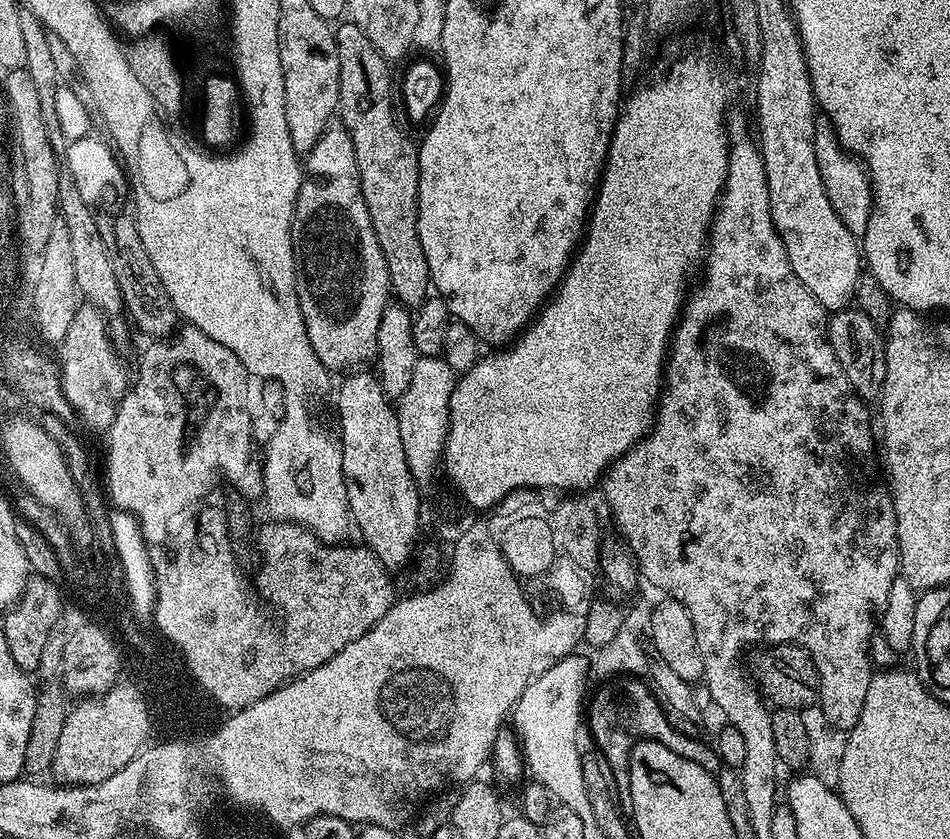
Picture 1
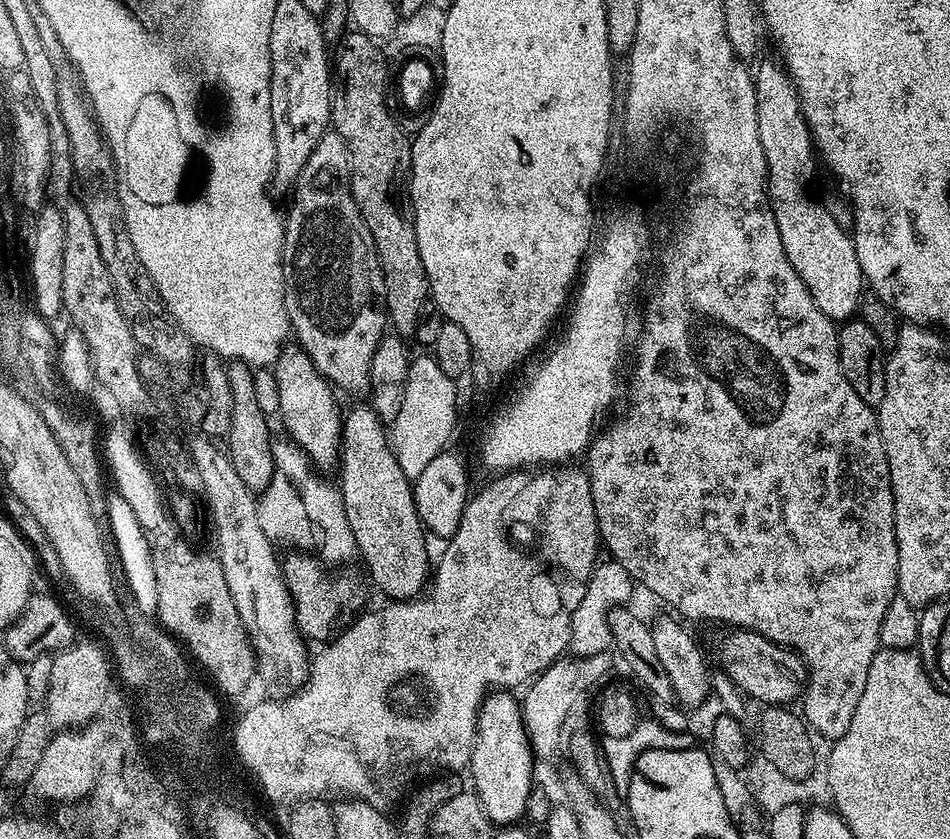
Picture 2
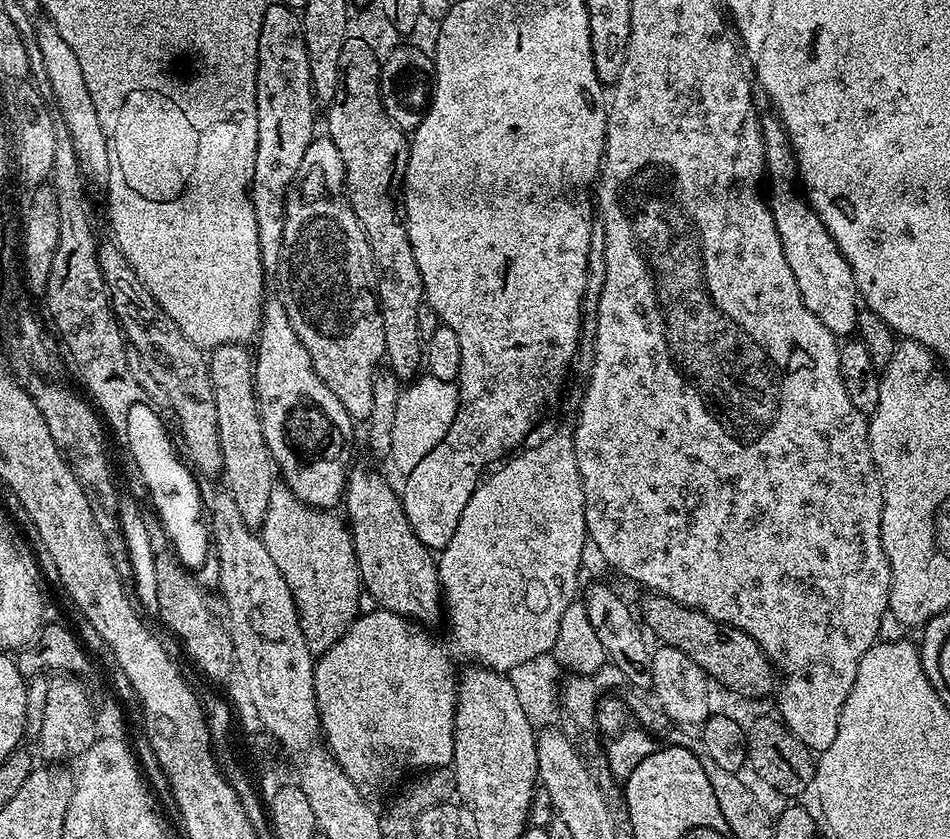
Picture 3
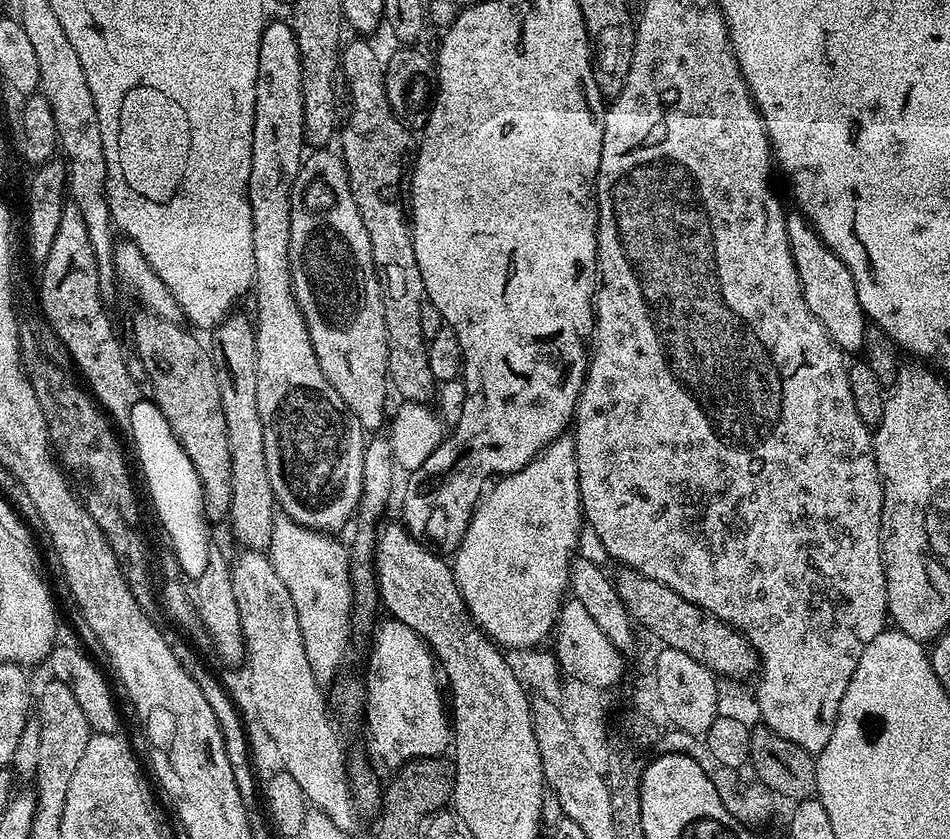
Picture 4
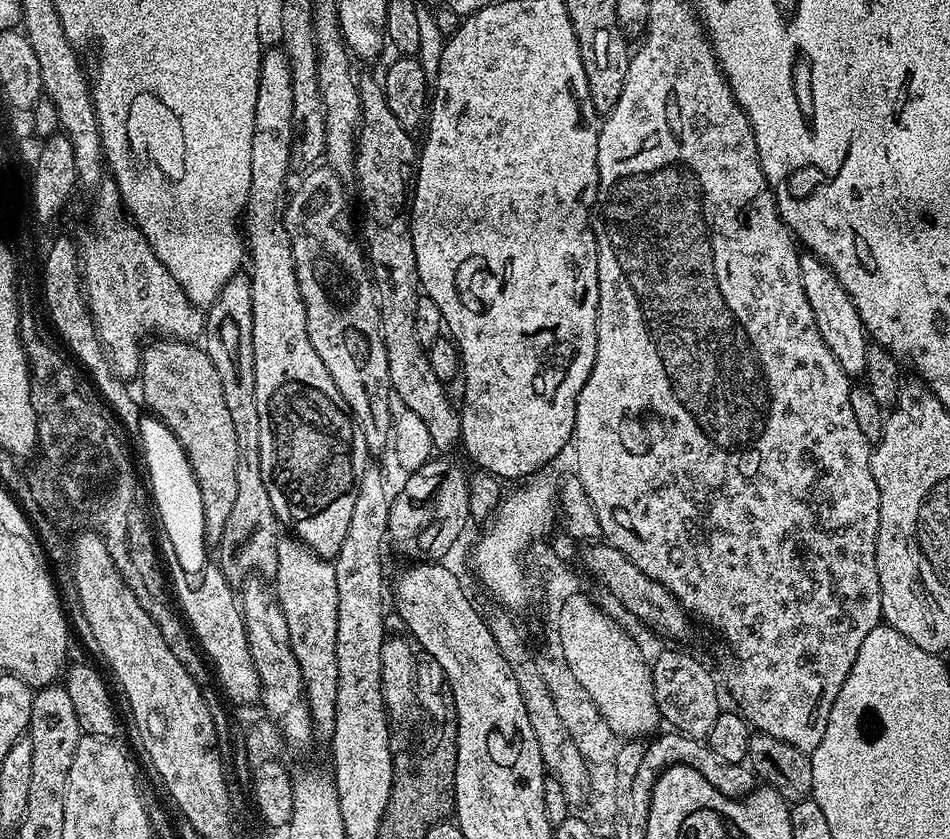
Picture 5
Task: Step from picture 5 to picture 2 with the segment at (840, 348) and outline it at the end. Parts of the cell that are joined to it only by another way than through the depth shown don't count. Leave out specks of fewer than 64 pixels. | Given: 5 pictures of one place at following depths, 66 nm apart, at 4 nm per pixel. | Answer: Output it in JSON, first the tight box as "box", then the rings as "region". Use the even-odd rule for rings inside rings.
{"box":[754,60,866,322],"region":[[[773,60],[762,61],[760,69],[754,72],[758,138],[762,138],[762,154],[766,154],[768,200],[772,204],[774,222],[778,222],[778,234],[782,234],[782,250],[786,250],[790,266],[794,266],[806,290],[810,290],[810,298],[814,298],[818,310],[834,322],[843,322],[857,315],[866,292],[866,281],[851,235],[830,218],[823,203],[819,199],[816,201],[808,189],[816,164],[818,168],[812,132],[804,123],[796,87],[788,79],[785,69]]]}

